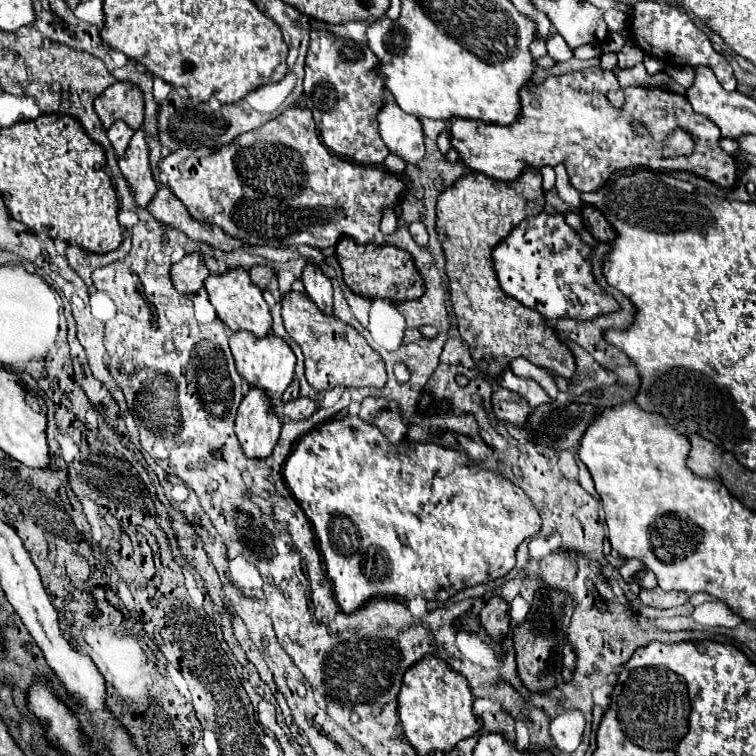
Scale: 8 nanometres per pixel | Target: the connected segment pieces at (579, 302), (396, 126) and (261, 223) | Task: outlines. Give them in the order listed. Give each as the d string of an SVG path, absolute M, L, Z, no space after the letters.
M539 212L537 216L525 218L495 246L493 262L501 288L547 320L593 320L617 310L617 300L613 300L613 296L609 296L593 278L591 246L587 246L565 222L565 214L561 212Z
M385 100L377 120L379 134L393 154L405 162L419 162L423 158L423 124L419 116L401 112L395 100Z
M289 108L265 126L245 132L233 144L221 146L203 156L203 148L181 148L159 162L167 174L173 194L187 206L195 220L217 224L227 234L249 244L273 244L277 248L307 244L325 250L335 246L341 236L349 236L359 244L373 242L385 208L395 208L407 184L381 166L351 164L329 152L319 140L315 120L307 108Z

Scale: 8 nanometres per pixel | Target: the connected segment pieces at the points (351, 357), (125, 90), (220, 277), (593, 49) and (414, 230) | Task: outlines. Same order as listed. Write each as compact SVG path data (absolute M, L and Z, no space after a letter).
M287 292L281 300L281 314L285 330L295 338L305 354L305 376L315 390L329 390L335 386L373 386L383 388L387 382L383 358L367 344L367 340L337 316L325 316L309 296L301 292Z
M115 82L95 100L95 112L105 128L115 120L125 120L133 130L137 130L143 124L145 114L143 92L133 82Z
M231 268L225 274L213 274L205 280L205 290L209 294L211 304L217 310L217 316L231 330L249 330L255 336L267 336L271 330L271 312L267 302L263 300L261 290L249 280L249 272L245 268Z
M587 44L584 46L580 46L573 51L573 54L576 58L581 60L592 59L594 57L600 57L602 52L598 46L588 46L591 44Z
M411 222L409 224L409 232L411 232L411 236L415 238L415 242L417 244L421 244L421 246L427 246L427 228L425 228L425 224L421 224L421 222Z

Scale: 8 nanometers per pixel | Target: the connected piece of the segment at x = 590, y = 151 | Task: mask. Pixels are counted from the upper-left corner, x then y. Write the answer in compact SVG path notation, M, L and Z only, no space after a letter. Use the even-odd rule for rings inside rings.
M601 68L549 76L545 84L521 88L523 114L515 124L499 126L457 118L451 120L451 144L457 148L465 166L503 182L517 180L523 168L539 170L543 166L557 166L563 162L571 184L579 192L597 190L613 172L623 168L649 168L651 172L687 170L709 178L723 188L731 188L735 184L737 162L721 150L719 128L707 116L697 116L685 96L659 88L625 88L627 102L621 110L615 110L607 102L605 92L617 88L617 76ZM633 122L643 124L649 132L635 132ZM675 126L691 128L695 136L693 156L661 158L663 138Z

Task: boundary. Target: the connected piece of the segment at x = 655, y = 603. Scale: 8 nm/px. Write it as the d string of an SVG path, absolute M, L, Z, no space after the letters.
M659 586L653 590L641 590L639 592L639 600L645 606L651 608L673 608L673 606L681 606L687 602L687 594L685 592L665 592Z

